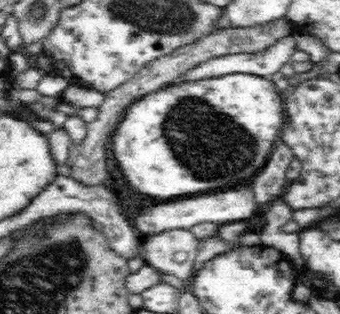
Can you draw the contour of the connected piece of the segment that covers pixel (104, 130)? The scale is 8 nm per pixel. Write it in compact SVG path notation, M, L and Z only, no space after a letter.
M285 17L270 23L262 23L256 27L230 27L227 30L216 30L208 35L195 39L192 43L177 47L172 53L164 55L147 63L138 73L135 73L128 81L121 83L114 89L105 93L104 103L100 106L98 118L87 124L87 133L84 139L71 143L68 146L68 160L64 165L63 172L69 178L75 179L86 187L104 186L110 174L108 172L108 143L112 133L121 117L132 103L140 100L143 96L152 94L168 83L174 83L175 79L191 67L197 66L203 61L230 54L254 54L266 51L268 47L276 45L278 39L288 37L292 30L292 23Z

